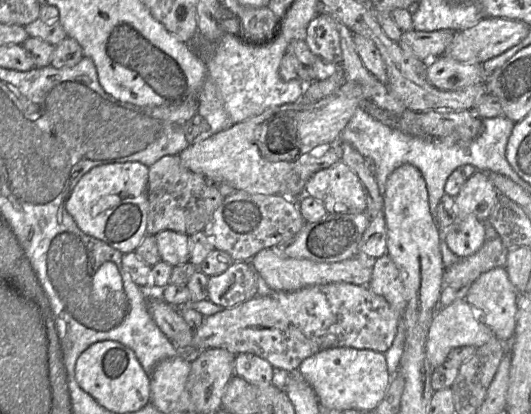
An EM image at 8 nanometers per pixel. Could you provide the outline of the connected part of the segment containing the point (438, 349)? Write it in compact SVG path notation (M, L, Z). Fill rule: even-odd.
M459 299L446 307L439 308L435 313L428 332L426 355L432 369L440 366L448 359L448 354L460 346L481 347L496 338L492 330L481 320L466 299Z

